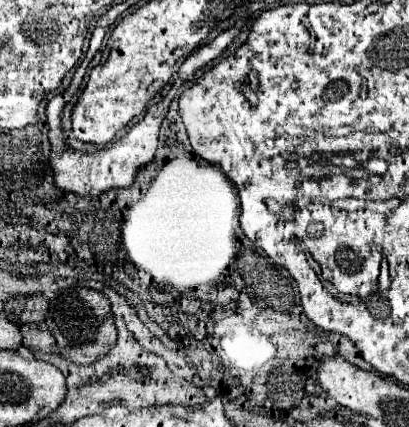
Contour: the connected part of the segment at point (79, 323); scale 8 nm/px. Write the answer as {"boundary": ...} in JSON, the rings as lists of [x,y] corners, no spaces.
{"boundary":[[[71,286],[57,292],[57,298],[51,300],[49,312],[47,312],[47,328],[57,340],[59,354],[65,360],[77,362],[77,364],[93,364],[97,358],[105,356],[107,350],[117,342],[117,328],[113,320],[113,312],[109,306],[109,300],[105,294],[83,288],[83,286]]]}

